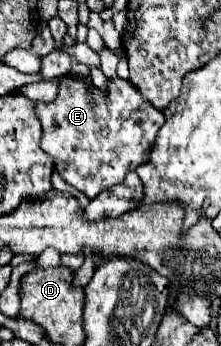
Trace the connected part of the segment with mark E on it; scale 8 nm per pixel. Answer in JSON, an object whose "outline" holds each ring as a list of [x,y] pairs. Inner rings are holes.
{"outline":[[[66,76],[60,82],[58,98],[50,104],[44,104],[44,102],[36,104],[36,114],[44,130],[42,142],[40,142],[42,150],[54,158],[54,164],[60,176],[74,188],[88,194],[88,198],[98,196],[104,188],[122,184],[128,170],[136,170],[140,164],[144,164],[150,156],[158,130],[164,126],[164,114],[152,104],[148,104],[148,100],[140,96],[134,84],[122,78],[116,78],[114,82],[110,82],[108,96],[104,96],[100,90],[94,90],[94,94],[88,94],[82,80],[74,76]]]}

